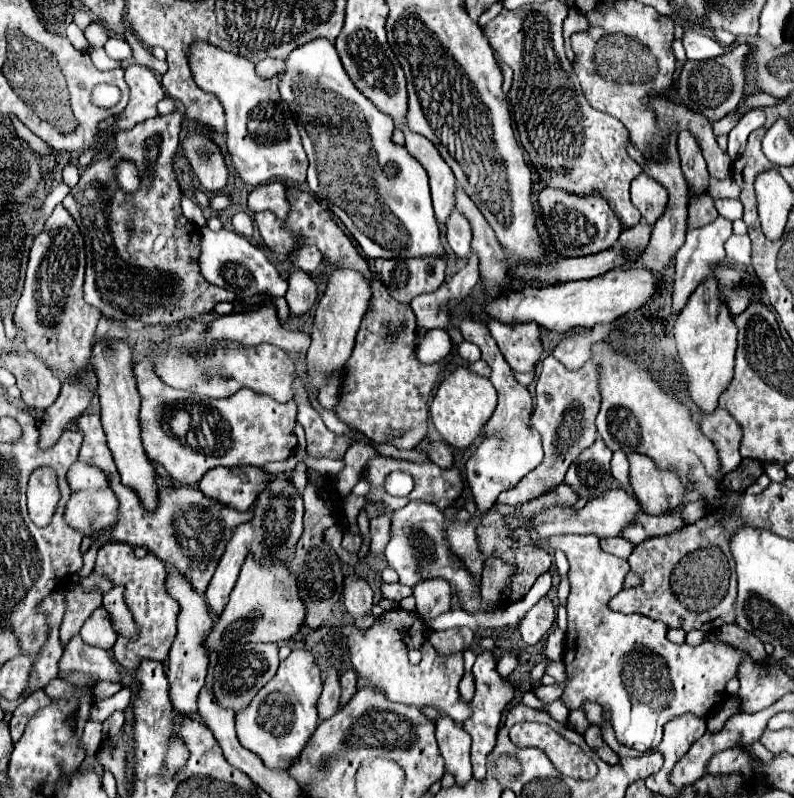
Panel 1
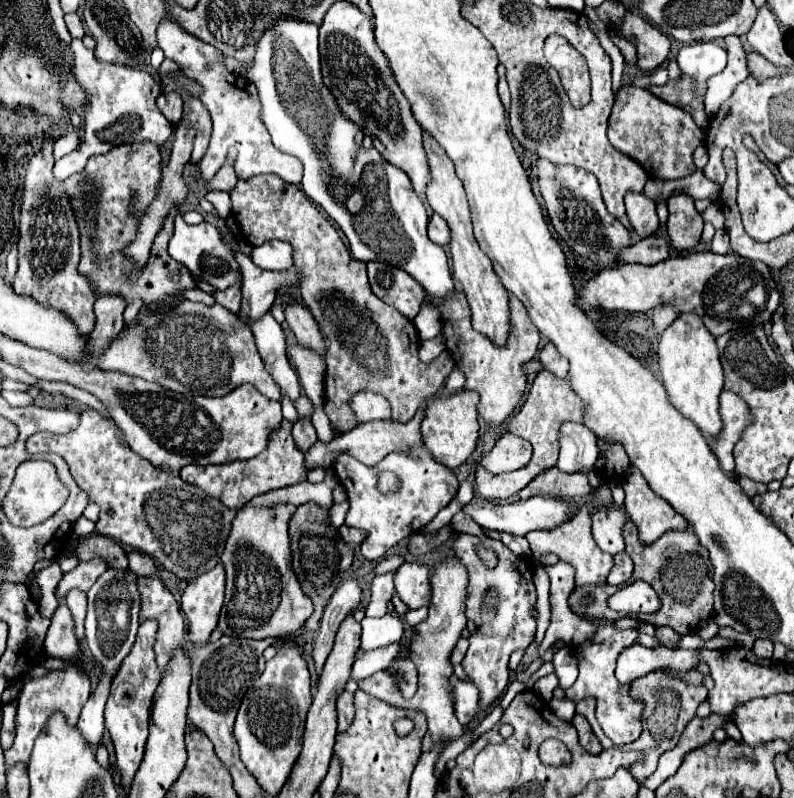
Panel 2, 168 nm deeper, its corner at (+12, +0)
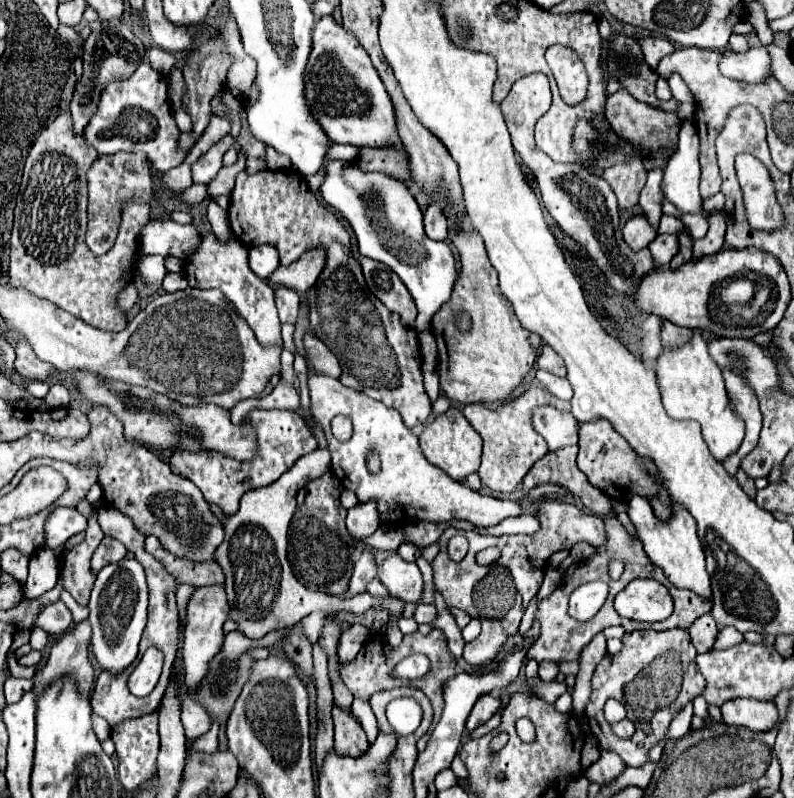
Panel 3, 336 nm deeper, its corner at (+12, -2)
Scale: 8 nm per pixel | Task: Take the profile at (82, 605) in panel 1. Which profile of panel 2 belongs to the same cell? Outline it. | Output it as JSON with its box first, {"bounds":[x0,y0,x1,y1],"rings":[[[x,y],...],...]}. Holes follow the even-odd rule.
{"bounds":[54,559,108,601],"rings":[[[100,559],[80,561],[80,565],[78,565],[74,571],[66,573],[66,575],[60,579],[60,583],[58,583],[58,587],[56,587],[56,593],[54,593],[56,599],[58,599],[58,601],[64,601],[70,589],[88,591],[106,569],[108,569],[106,563],[100,561]]]}

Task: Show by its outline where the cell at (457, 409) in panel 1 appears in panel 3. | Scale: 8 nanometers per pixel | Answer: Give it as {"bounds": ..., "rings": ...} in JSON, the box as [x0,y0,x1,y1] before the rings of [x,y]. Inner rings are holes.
{"bounds":[420,407,482,481],"rings":[[[450,407],[446,413],[438,415],[420,435],[420,449],[424,457],[446,471],[454,481],[464,481],[470,473],[478,471],[478,461],[482,457],[482,437],[466,421],[460,409]]]}

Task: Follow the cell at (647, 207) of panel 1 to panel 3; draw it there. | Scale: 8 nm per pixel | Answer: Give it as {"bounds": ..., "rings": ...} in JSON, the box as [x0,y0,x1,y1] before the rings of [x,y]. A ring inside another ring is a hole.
{"bounds":[622,215,656,251],"rings":[[[636,215],[632,217],[624,229],[622,229],[622,237],[626,241],[626,245],[634,251],[640,251],[644,247],[648,247],[650,241],[654,241],[656,237],[656,229],[646,221],[644,215]]]}

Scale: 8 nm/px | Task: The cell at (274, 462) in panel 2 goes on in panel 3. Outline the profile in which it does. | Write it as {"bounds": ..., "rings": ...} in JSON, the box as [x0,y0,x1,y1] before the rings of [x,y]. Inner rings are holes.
{"bounds":[170,409,318,515],"rings":[[[252,409],[244,421],[256,433],[256,455],[250,461],[234,461],[222,453],[212,451],[188,451],[174,449],[170,457],[170,467],[176,475],[190,479],[206,497],[208,503],[216,503],[222,507],[226,515],[234,515],[238,511],[240,497],[246,491],[266,487],[274,483],[282,473],[286,473],[302,455],[314,451],[318,447],[312,431],[304,423],[304,419],[294,411],[280,409]]]}

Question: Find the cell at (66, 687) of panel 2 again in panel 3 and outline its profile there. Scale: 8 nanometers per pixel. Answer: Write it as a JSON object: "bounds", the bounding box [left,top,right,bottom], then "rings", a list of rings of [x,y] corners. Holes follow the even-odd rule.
{"bounds":[34,619,94,693],"rings":[[[88,619],[74,623],[68,631],[64,631],[58,641],[54,643],[46,667],[42,667],[34,675],[34,693],[42,693],[48,681],[54,681],[66,673],[74,673],[78,689],[88,693],[94,683],[94,669],[88,661],[88,647],[90,647],[92,629]]]}

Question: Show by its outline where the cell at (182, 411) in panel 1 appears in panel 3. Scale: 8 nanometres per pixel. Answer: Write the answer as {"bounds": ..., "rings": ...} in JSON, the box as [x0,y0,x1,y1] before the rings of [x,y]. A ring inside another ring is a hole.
{"bounds":[72,373,254,461],"rings":[[[72,373],[72,377],[78,383],[80,395],[88,397],[92,403],[106,405],[124,423],[126,439],[136,439],[152,449],[214,449],[238,461],[248,461],[254,457],[254,431],[246,425],[232,425],[230,413],[218,405],[182,407],[166,395],[154,395],[146,387],[130,387],[118,381],[100,385],[100,379],[92,373]]]}

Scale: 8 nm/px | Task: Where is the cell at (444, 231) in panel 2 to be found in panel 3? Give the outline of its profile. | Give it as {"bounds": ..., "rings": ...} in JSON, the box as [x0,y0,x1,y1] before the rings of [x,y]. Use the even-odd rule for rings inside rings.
{"bounds":[424,203,448,241],"rings":[[[430,203],[424,211],[424,231],[434,241],[444,241],[448,237],[448,219],[440,203]]]}

